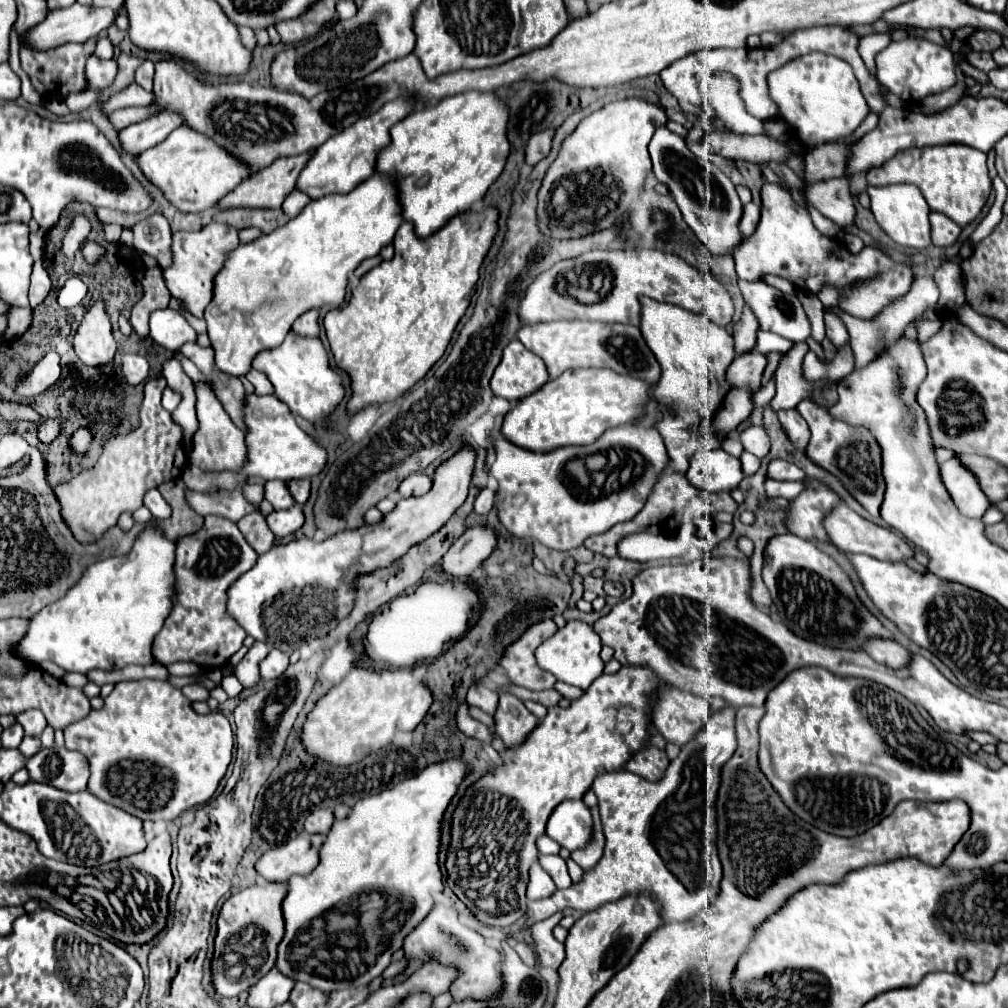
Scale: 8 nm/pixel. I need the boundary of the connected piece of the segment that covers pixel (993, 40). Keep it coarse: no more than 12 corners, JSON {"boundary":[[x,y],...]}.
{"boundary":[[976,31],[966,43],[974,51],[1002,47],[1002,35]]}

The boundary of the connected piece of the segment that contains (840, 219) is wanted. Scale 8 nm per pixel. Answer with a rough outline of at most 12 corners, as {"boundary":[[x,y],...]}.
{"boundary":[[848,177],[810,185],[806,197],[840,227],[854,225]]}

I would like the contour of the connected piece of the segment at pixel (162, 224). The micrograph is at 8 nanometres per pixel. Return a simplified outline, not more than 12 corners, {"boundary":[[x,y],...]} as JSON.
{"boundary":[[154,213],[134,225],[134,247],[164,269],[170,263],[170,225]]}

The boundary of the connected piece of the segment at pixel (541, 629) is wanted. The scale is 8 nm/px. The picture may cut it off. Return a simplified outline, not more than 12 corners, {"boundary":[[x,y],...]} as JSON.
{"boundary":[[542,621],[506,651],[500,665],[514,685],[552,689],[556,677],[538,667],[534,651],[558,627]]}

